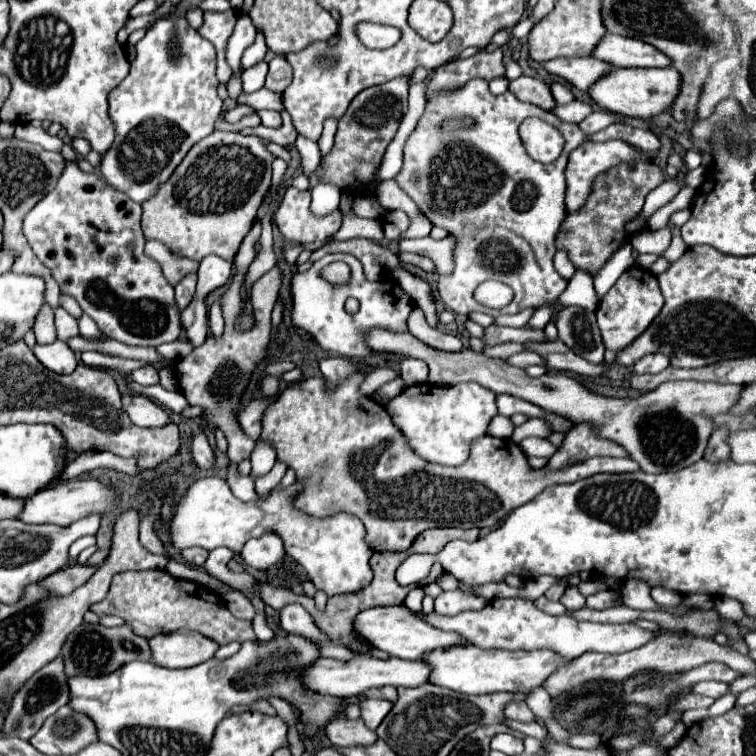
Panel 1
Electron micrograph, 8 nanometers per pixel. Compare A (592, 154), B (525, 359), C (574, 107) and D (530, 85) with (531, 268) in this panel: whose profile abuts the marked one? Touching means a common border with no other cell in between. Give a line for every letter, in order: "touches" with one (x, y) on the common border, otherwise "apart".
A: touches (599, 141)
B: apart
C: touches (562, 120)
D: touches (528, 102)

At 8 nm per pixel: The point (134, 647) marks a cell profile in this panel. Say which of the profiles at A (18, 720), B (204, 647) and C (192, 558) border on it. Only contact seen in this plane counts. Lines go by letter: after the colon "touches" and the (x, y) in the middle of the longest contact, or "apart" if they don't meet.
A: touches (63, 665)
B: touches (149, 649)
C: apart

